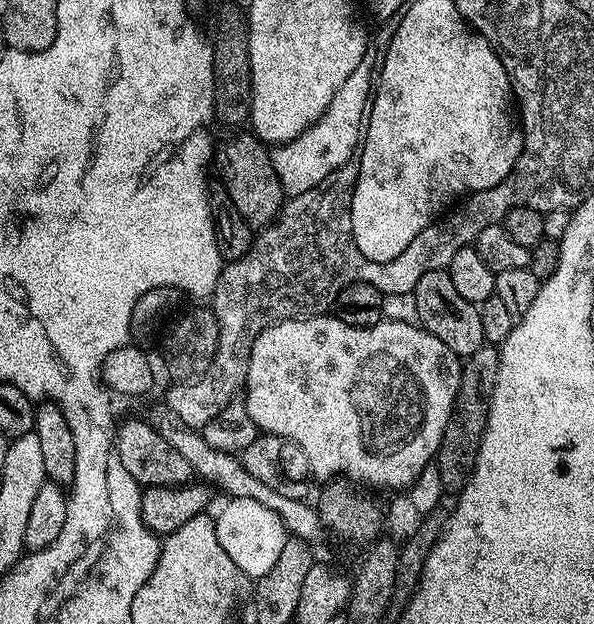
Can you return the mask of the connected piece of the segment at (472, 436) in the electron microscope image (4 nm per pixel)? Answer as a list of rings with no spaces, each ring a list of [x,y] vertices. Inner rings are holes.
[[[483,346],[476,354],[465,357],[460,374],[460,390],[456,390],[456,402],[444,430],[444,438],[438,447],[436,467],[440,482],[447,493],[457,494],[470,480],[476,466],[482,435],[488,422],[492,394],[496,390],[496,378],[500,370],[499,349],[494,346]]]

